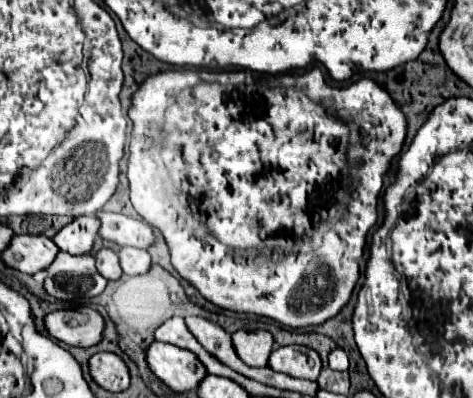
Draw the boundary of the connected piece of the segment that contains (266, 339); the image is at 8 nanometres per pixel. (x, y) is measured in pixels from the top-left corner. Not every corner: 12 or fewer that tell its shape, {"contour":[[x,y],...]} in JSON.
{"contour":[[237,330],[235,352],[249,366],[267,366],[269,330]]}

